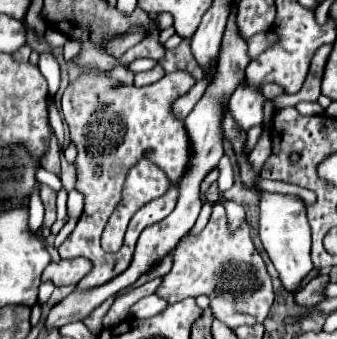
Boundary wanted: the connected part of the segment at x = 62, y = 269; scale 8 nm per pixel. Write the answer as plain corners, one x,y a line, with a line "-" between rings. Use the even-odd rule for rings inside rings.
72,258
72,260
60,260
58,264
48,264
42,272
42,280
52,280
56,286
68,286
76,284
90,272
90,260
88,258

